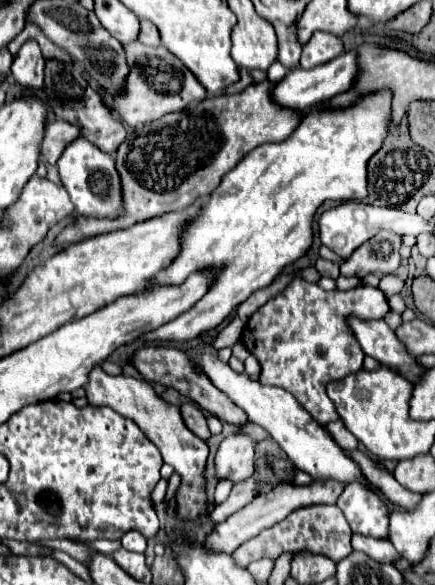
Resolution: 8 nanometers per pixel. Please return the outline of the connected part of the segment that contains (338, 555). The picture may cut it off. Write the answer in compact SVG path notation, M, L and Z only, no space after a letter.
M305 506L305 508L293 510L285 520L257 534L253 540L247 540L245 544L241 544L237 552L233 552L231 558L235 560L235 564L241 564L243 568L247 568L251 562L261 560L261 558L277 560L283 552L303 552L305 550L305 552L317 552L317 554L329 556L331 560L339 562L353 552L351 536L353 532L337 506Z

